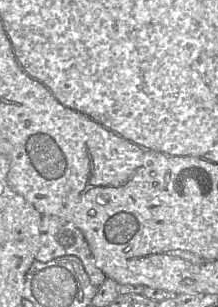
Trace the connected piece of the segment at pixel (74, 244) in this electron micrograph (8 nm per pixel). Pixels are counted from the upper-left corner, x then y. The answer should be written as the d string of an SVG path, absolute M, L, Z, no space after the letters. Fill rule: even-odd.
M42 215L41 246L36 260L48 262L65 255L81 259L91 283L96 287L106 280L107 276L96 266L96 259L82 231L58 216Z

